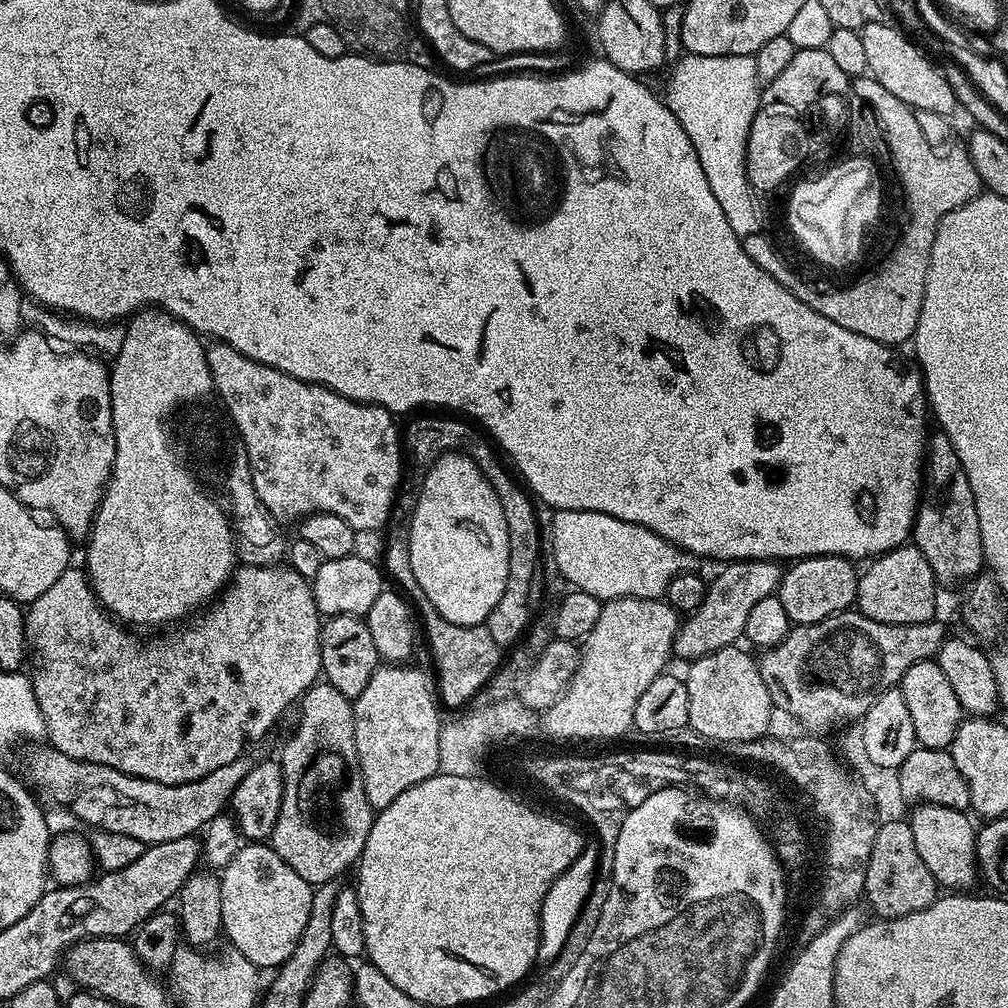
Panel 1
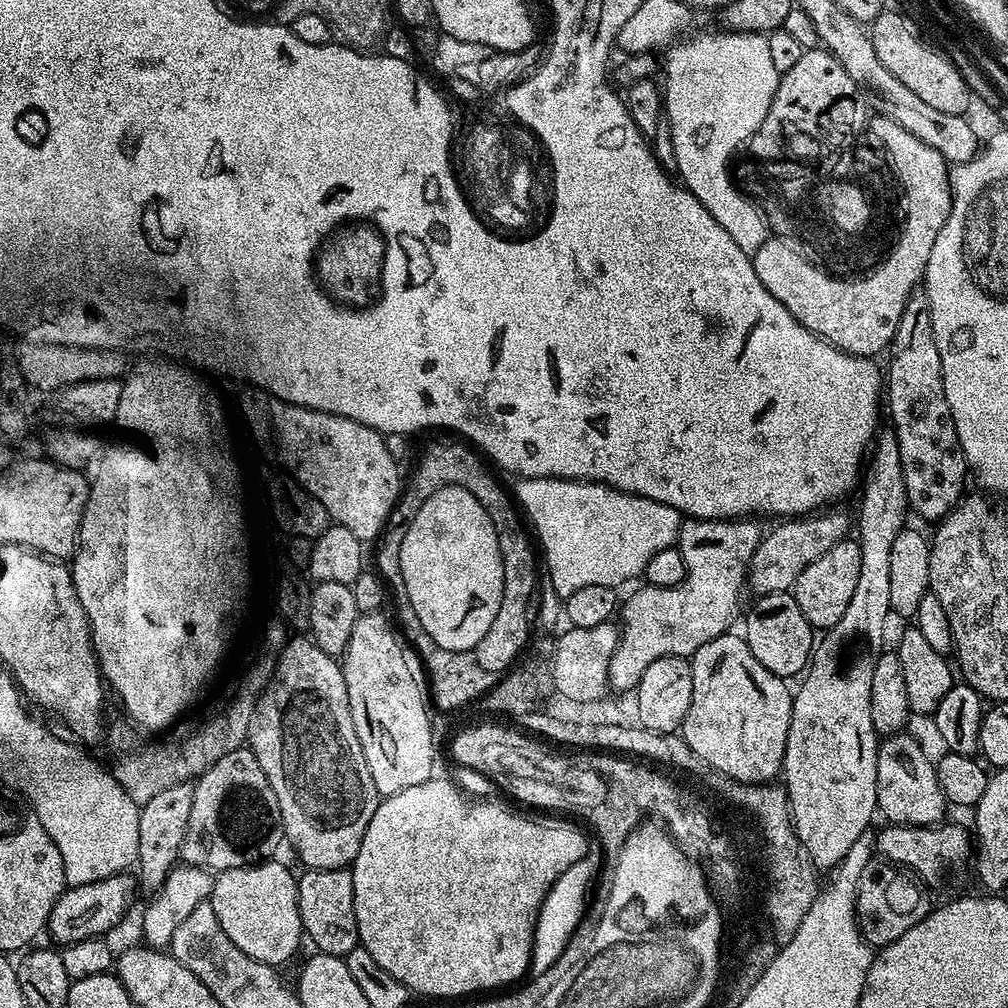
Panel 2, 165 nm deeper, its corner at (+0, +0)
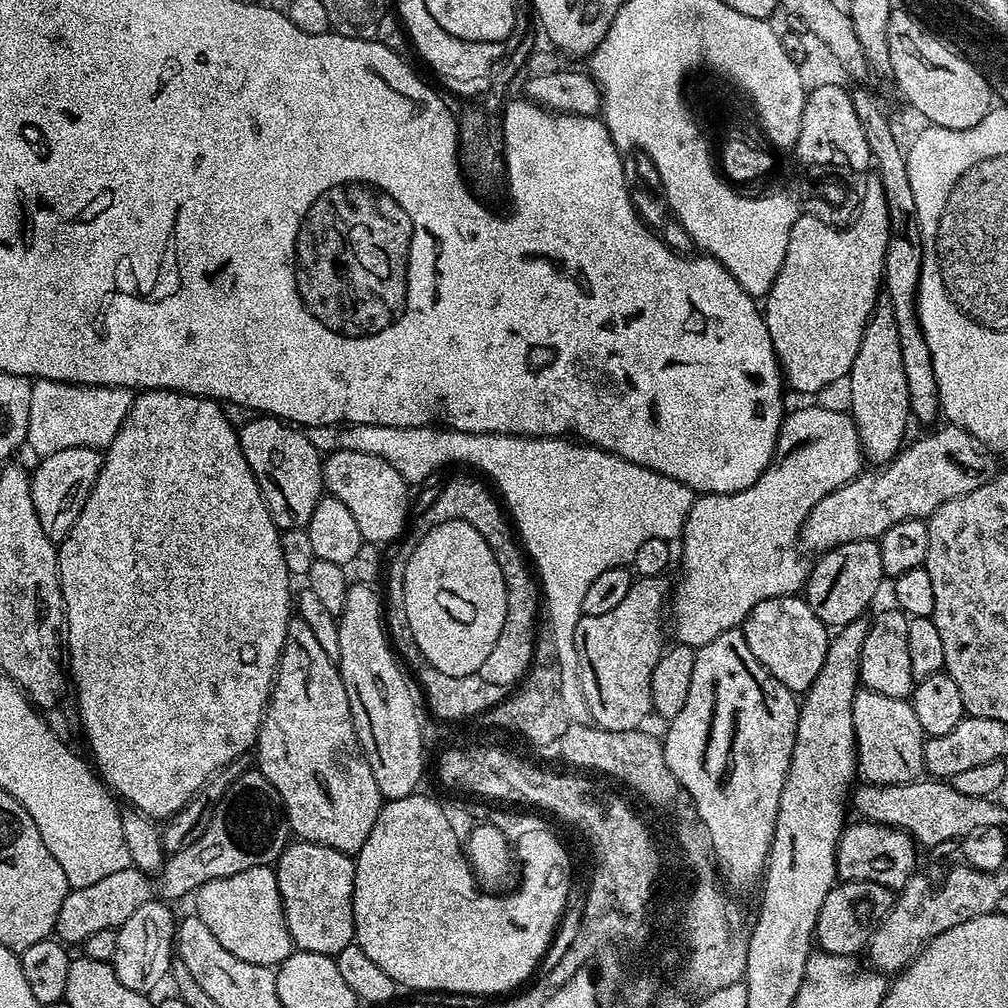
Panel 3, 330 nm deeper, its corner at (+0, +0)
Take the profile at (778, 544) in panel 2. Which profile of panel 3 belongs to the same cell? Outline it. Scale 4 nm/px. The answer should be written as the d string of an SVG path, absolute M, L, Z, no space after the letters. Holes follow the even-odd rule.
M945 423L943 427L937 432L930 433L929 436L922 437L921 440L914 441L913 444L911 441L907 446L901 448L900 453L887 466L881 467L879 470L861 471L856 479L846 482L838 490L826 494L826 498L822 498L822 502L818 502L814 506L814 510L810 510L806 522L800 528L801 545L809 553L823 554L846 542L879 541L880 536L886 534L886 530L890 530L890 526L903 520L924 520L932 516L934 510L938 510L938 506L942 506L962 494L970 494L970 490L978 490L978 486L994 479L998 471L997 457L985 448L978 438L974 438L966 430L950 423Z

